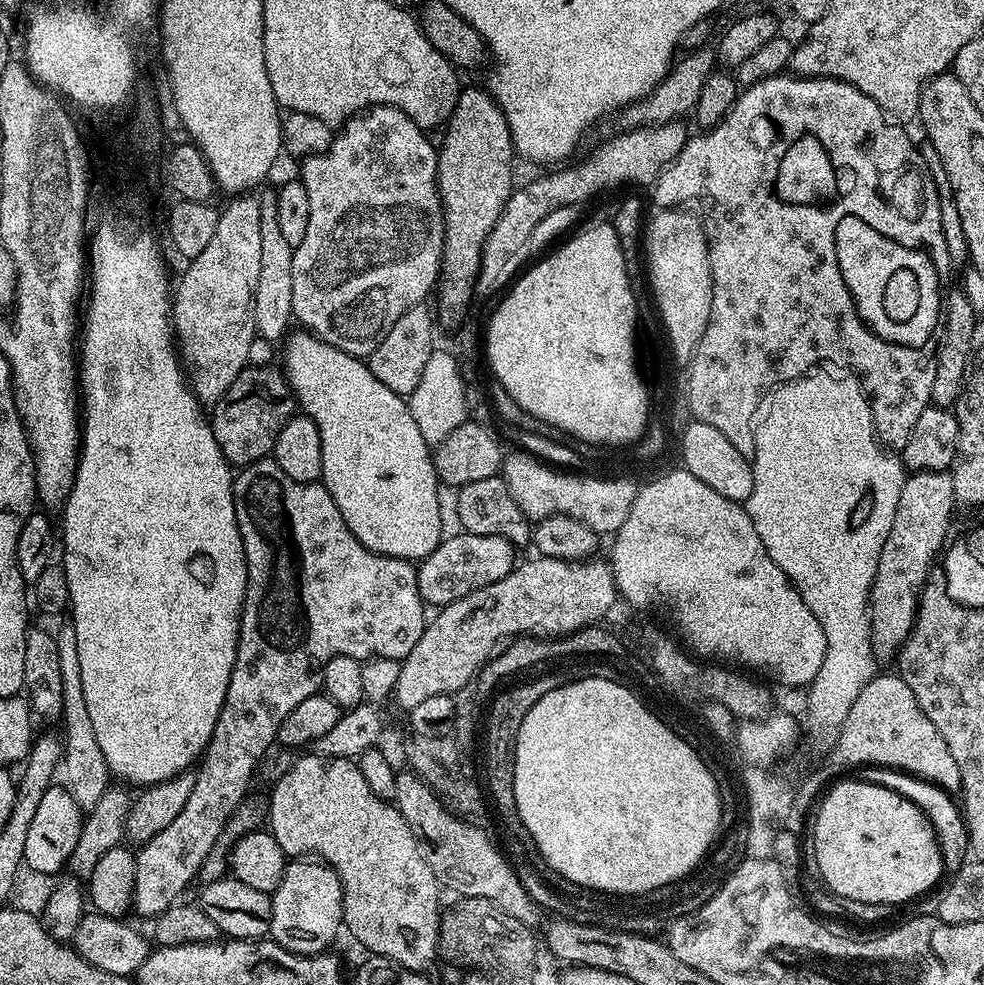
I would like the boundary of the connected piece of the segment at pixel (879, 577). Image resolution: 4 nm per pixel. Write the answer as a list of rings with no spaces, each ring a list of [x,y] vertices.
[[[947,471],[913,472],[905,479],[902,494],[898,494],[898,510],[894,510],[894,526],[890,526],[890,534],[886,534],[882,558],[878,558],[878,570],[874,574],[872,593],[868,596],[868,610],[872,618],[872,643],[877,661],[884,662],[891,656],[893,659],[910,634],[912,624],[916,621],[916,608],[920,605],[920,591],[928,580],[928,571],[937,563],[949,539],[948,523],[952,520],[952,508],[956,507],[954,482]]]

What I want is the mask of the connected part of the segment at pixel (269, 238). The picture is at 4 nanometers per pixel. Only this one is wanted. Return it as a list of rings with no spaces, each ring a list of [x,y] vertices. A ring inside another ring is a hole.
[[[270,190],[259,197],[260,225],[262,226],[262,270],[258,270],[258,286],[254,290],[254,326],[261,341],[279,341],[285,335],[288,323],[293,323],[292,314],[292,249],[293,244],[282,238],[278,227],[278,210],[276,209],[276,192]],[[281,335],[281,336],[280,336]],[[280,336],[280,337],[279,337]]]

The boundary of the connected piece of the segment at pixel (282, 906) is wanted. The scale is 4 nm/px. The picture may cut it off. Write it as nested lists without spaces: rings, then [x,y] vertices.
[[[292,858],[284,865],[282,882],[272,898],[271,939],[299,956],[314,956],[331,949],[332,939],[342,932],[344,895],[335,870],[316,858]]]

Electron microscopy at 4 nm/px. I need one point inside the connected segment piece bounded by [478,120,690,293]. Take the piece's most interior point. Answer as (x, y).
(638, 156)

